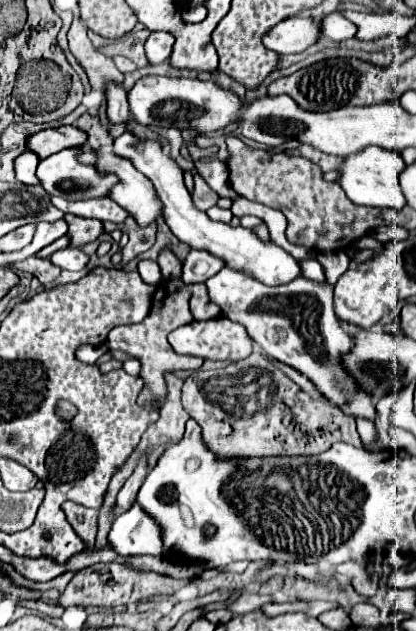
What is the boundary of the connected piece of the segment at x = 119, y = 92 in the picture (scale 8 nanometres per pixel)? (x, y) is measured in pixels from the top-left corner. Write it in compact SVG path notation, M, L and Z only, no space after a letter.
M107 81L105 83L105 97L107 97L107 119L111 123L125 123L125 131L133 133L135 119L131 117L129 105L127 105L127 89L121 83Z

